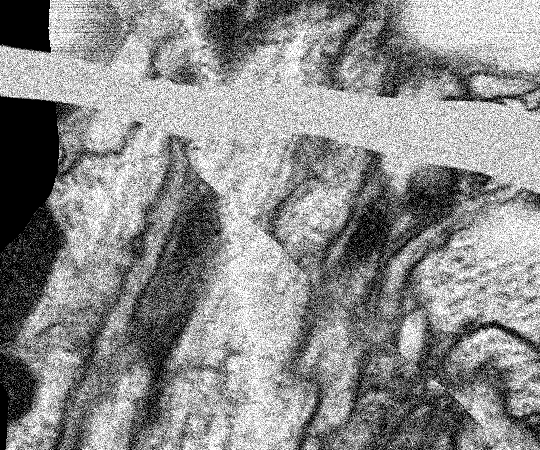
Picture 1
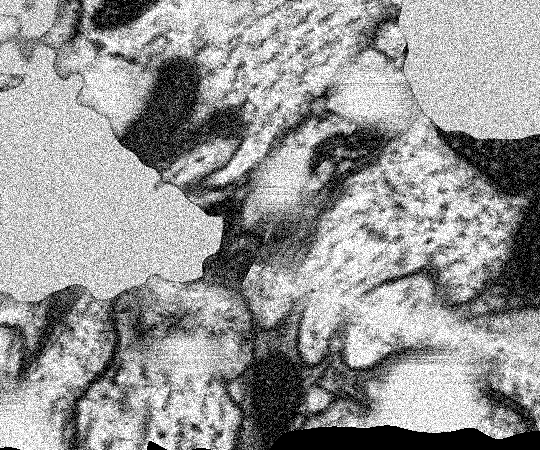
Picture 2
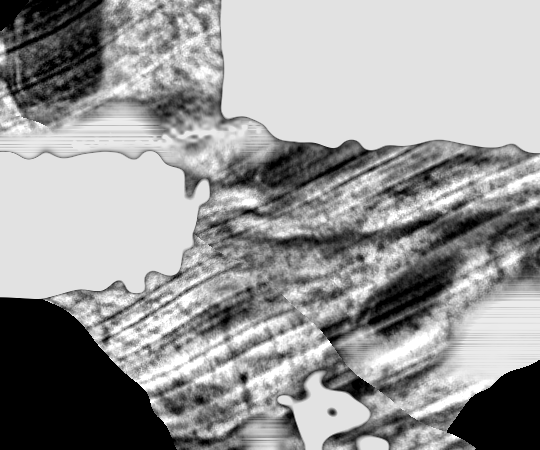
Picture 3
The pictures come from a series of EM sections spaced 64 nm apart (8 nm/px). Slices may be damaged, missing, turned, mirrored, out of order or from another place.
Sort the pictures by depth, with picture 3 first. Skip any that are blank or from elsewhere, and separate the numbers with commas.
3, 2, 1

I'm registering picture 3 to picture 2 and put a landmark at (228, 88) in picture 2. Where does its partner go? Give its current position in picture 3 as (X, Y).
(202, 270)

